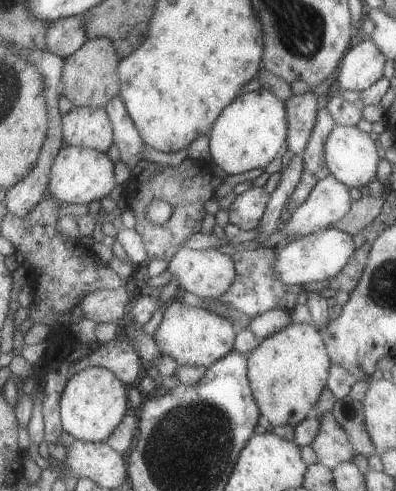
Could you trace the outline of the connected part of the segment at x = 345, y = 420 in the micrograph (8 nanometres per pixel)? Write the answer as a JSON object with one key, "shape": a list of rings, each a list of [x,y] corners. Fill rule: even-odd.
{"shape":[[[347,395],[336,401],[332,414],[337,423],[345,429],[357,454],[367,458],[376,455],[376,447],[366,429],[362,401],[355,401],[351,399],[351,395]]]}

